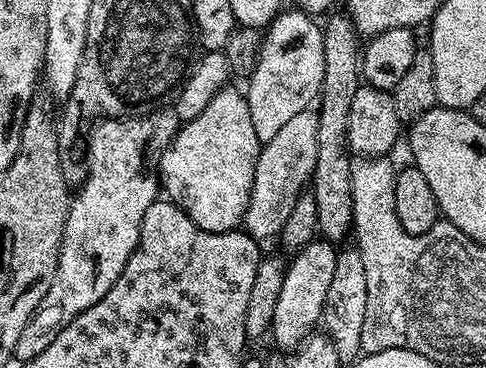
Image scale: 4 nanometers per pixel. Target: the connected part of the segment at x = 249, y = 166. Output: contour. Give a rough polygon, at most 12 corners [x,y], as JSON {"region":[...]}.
{"region":[[215,93],[156,164],[200,230],[246,215],[260,142],[245,95]]}

